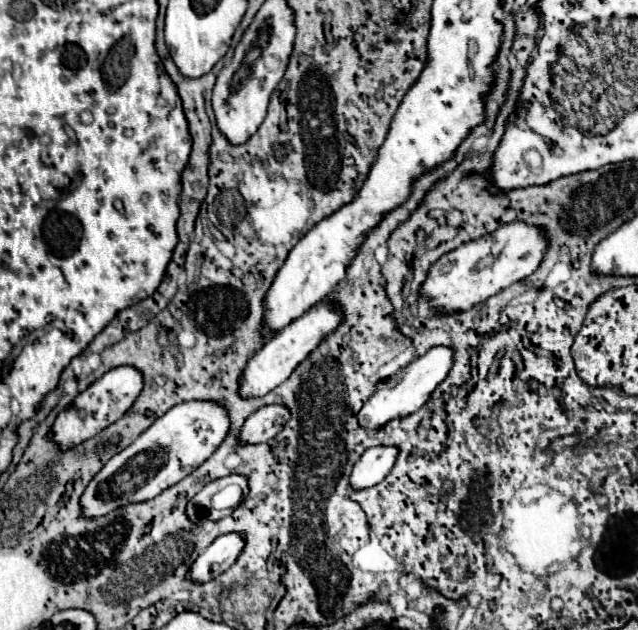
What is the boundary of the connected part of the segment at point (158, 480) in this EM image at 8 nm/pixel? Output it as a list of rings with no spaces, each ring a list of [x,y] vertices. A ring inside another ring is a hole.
[[[211,399],[183,401],[171,407],[147,431],[143,431],[133,445],[111,457],[91,479],[81,497],[85,517],[103,517],[117,507],[153,499],[161,491],[179,483],[215,453],[215,449],[225,441],[229,425],[229,411]]]

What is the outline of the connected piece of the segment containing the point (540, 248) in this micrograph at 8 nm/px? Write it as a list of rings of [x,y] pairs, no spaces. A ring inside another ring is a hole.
[[[521,221],[505,223],[497,231],[477,241],[463,243],[451,253],[443,255],[431,267],[425,283],[421,285],[421,293],[425,295],[429,307],[445,313],[471,309],[497,295],[501,289],[535,273],[543,261],[545,249],[547,239],[543,229],[539,229],[537,225],[527,225]]]

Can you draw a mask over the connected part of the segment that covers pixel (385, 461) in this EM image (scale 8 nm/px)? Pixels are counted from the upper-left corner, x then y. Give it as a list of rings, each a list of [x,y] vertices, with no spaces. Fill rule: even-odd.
[[[395,445],[369,447],[353,467],[351,487],[359,491],[359,489],[367,489],[381,483],[387,477],[387,473],[393,469],[395,461],[397,461]]]

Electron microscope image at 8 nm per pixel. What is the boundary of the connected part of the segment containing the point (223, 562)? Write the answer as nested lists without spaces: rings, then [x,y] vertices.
[[[237,531],[217,537],[207,547],[207,551],[203,551],[197,557],[197,561],[191,565],[189,579],[205,583],[205,581],[219,577],[223,571],[227,571],[237,561],[243,549],[245,549],[245,537]]]

